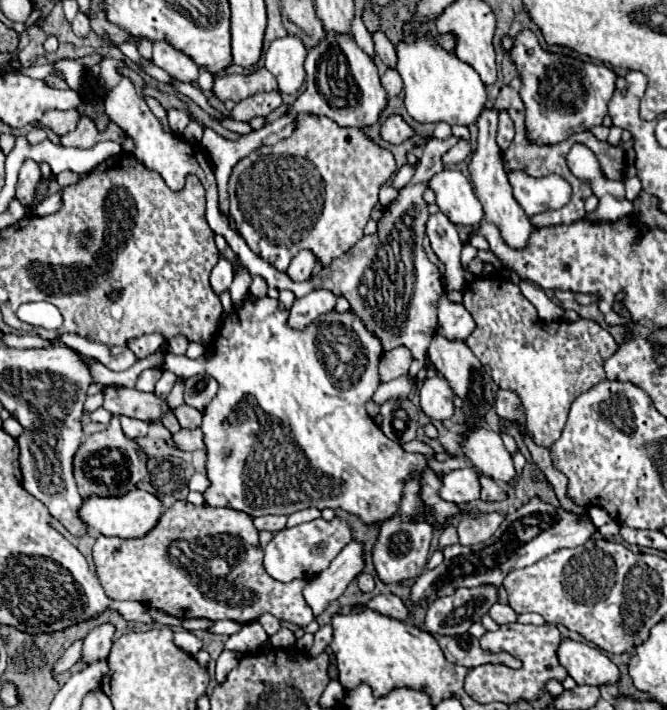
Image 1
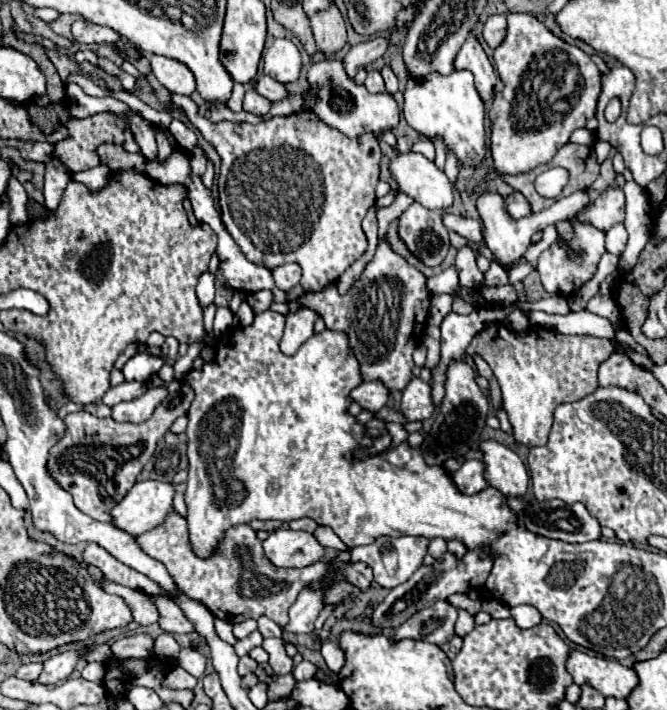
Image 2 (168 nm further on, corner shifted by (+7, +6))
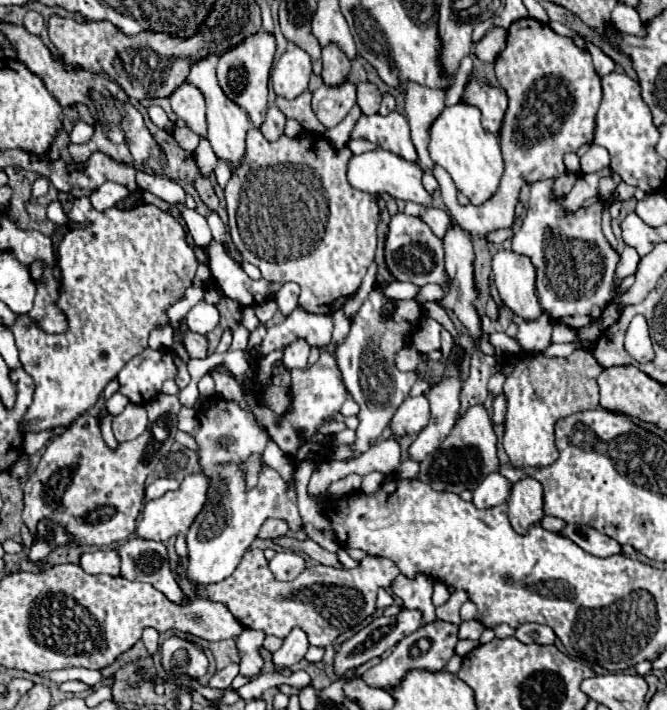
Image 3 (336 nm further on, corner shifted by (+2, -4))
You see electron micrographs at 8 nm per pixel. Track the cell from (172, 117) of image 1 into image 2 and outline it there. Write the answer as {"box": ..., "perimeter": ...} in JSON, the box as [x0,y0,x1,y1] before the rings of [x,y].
{"box":[168,119,196,151],"perimeter":[[[174,119],[172,125],[168,127],[168,131],[174,135],[176,145],[182,147],[184,151],[190,151],[190,149],[196,145],[196,133],[194,133],[190,127],[186,127],[182,121]]]}

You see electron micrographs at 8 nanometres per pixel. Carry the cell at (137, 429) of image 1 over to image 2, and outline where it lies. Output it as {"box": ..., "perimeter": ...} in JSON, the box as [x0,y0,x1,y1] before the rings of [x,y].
{"box":[112,385,168,423],"perimeter":[[[162,385],[162,387],[152,387],[148,389],[142,397],[138,399],[132,399],[132,401],[122,401],[118,405],[112,407],[112,419],[118,421],[118,423],[124,423],[124,421],[130,421],[130,423],[142,423],[146,421],[154,407],[164,401],[164,397],[168,395],[168,389]]]}

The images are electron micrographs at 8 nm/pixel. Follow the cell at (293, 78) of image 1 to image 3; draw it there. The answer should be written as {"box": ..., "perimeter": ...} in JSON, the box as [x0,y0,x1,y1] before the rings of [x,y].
{"box":[271,47,311,99],"perimeter":[[[289,47],[271,69],[271,83],[277,95],[293,99],[307,89],[311,77],[311,59],[299,47]]]}

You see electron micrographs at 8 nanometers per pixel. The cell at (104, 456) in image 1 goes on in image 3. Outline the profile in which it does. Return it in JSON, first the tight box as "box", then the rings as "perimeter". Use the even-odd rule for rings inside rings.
{"box":[23,393,181,547],"perimeter":[[[159,393],[147,403],[149,427],[145,433],[133,441],[119,443],[117,449],[105,443],[97,417],[87,413],[77,417],[65,433],[53,437],[25,487],[23,521],[31,533],[35,535],[39,519],[49,517],[73,533],[77,545],[101,547],[125,541],[137,525],[137,515],[145,499],[145,479],[153,473],[159,459],[169,453],[175,441],[179,409],[181,403],[177,395]],[[153,427],[165,429],[167,439],[157,441],[153,437]]]}

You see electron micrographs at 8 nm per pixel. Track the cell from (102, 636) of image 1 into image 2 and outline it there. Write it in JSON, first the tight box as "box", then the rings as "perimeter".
{"box":[34,651,80,685],"perimeter":[[[66,651],[66,653],[54,655],[52,659],[44,661],[44,669],[42,669],[40,677],[38,677],[34,683],[54,685],[54,683],[66,679],[66,677],[72,673],[74,665],[78,663],[78,657],[80,657],[78,651]]]}

